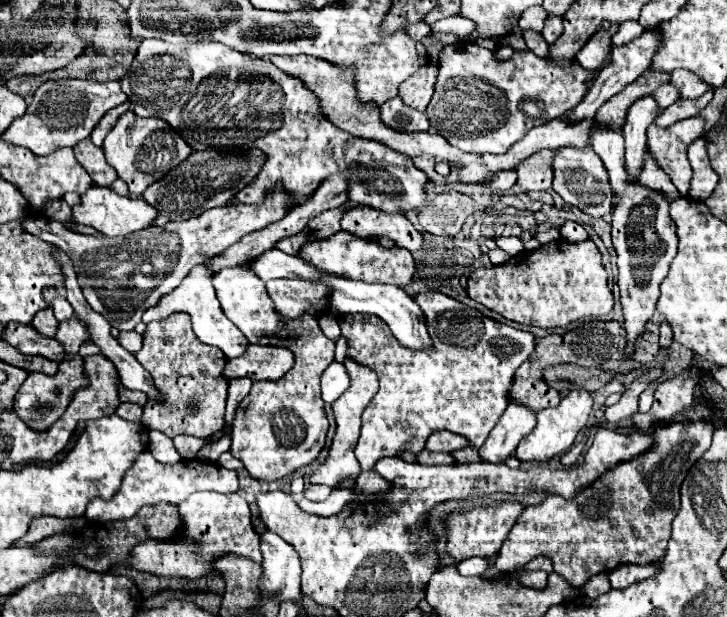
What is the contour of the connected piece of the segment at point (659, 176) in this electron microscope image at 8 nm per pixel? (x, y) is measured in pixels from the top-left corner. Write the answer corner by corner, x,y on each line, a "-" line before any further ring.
644,152
644,172
640,172
640,182
650,186
652,190
662,190
666,196
670,196
668,200
676,200
678,198
678,190
672,184
672,180
666,176
666,172
662,168
656,168
656,160
652,160
652,152

